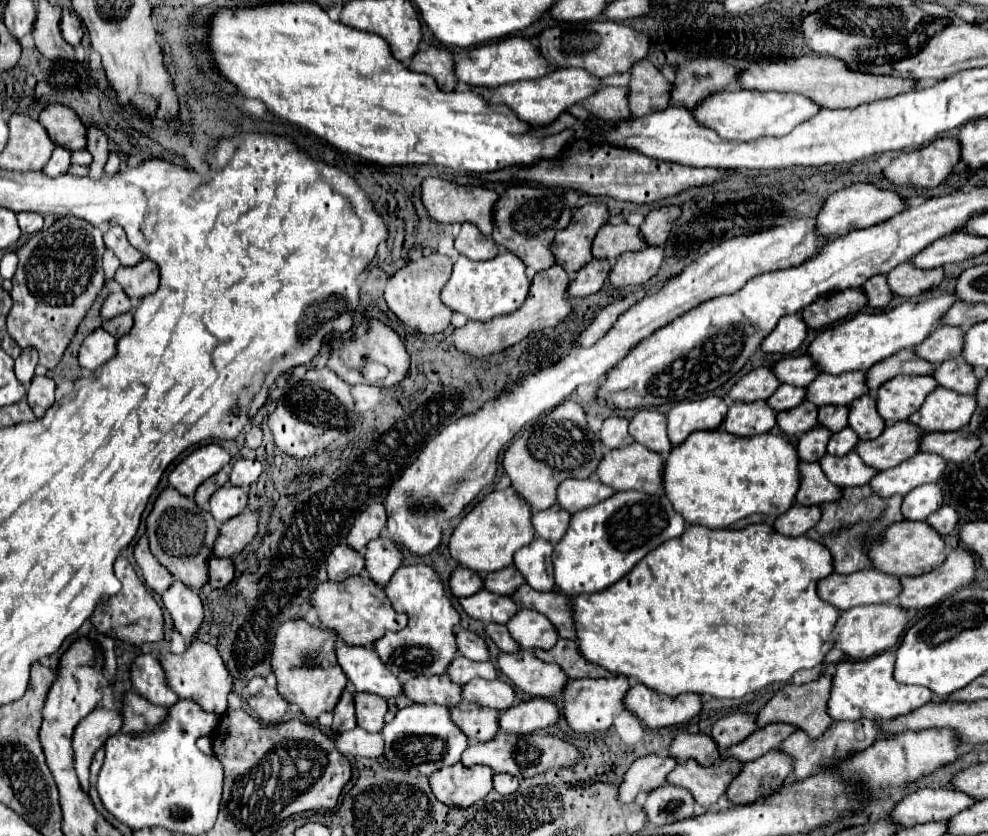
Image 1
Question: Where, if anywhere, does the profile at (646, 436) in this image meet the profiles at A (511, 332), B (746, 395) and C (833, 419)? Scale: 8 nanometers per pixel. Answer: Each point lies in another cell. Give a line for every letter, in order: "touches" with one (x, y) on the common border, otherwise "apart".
A: apart
B: apart
C: apart

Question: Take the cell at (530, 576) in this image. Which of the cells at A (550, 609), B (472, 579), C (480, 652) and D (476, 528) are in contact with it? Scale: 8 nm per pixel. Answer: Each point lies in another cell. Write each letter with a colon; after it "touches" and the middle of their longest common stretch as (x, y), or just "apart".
A: touches (538, 590)
B: apart
C: apart
D: touches (519, 549)

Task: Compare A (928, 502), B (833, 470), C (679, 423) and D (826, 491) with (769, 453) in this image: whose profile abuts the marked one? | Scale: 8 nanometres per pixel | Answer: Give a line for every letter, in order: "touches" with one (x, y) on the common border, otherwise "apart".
A: apart
B: apart
C: touches (697, 430)
D: touches (799, 482)

